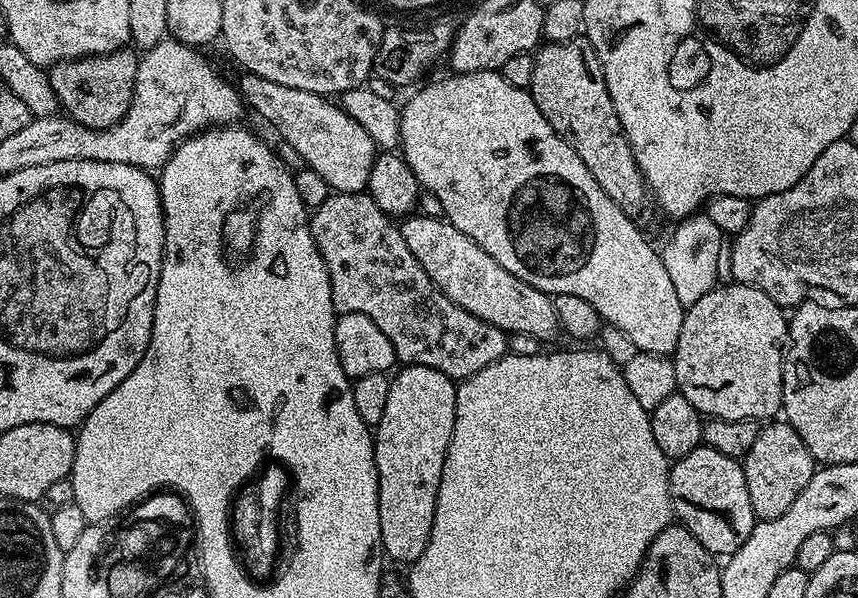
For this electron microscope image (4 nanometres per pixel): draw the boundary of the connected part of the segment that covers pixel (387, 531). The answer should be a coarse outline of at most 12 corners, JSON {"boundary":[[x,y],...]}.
{"boundary":[[406,364],[375,425],[389,561],[422,558],[457,381]]}

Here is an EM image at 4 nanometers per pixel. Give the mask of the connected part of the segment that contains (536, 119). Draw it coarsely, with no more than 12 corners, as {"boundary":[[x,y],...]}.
{"boundary":[[448,74],[400,108],[443,219],[636,352],[686,306],[531,91]]}

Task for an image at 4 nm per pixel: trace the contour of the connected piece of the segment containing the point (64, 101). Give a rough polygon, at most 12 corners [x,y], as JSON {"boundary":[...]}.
{"boundary":[[110,56],[60,60],[48,81],[69,120],[119,124],[139,65]]}

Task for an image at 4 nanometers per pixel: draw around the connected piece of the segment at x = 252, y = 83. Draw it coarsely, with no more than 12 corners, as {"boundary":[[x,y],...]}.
{"boundary":[[252,72],[240,95],[338,192],[367,189],[374,138],[327,96]]}

